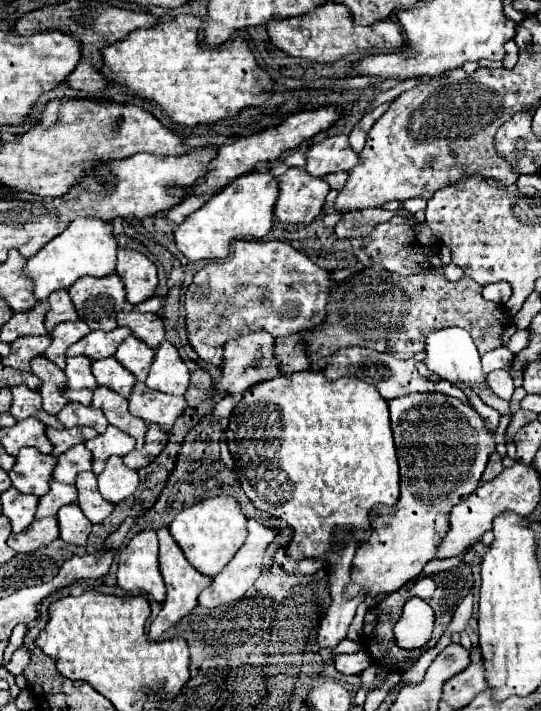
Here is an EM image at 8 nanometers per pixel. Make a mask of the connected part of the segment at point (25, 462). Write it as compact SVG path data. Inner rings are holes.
M23 447L17 455L15 467L9 471L9 477L13 487L17 487L21 493L33 493L41 497L49 491L55 465L57 457L43 455L33 447Z

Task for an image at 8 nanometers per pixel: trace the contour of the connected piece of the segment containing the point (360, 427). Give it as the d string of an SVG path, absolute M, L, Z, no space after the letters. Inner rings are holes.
M323 371L293 373L289 377L279 375L273 381L261 381L261 385L253 385L249 393L243 393L243 399L231 413L225 441L235 463L233 471L251 503L265 513L285 519L293 527L295 535L287 547L287 557L321 557L327 561L333 603L321 621L317 643L319 647L337 647L347 637L355 609L363 601L361 595L347 601L343 589L349 583L355 547L359 539L367 539L371 533L369 511L375 503L392 506L399 499L399 465L387 401L379 397L373 385L353 375L335 381L329 381Z

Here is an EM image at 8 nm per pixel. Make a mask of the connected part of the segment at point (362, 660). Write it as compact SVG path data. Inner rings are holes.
M365 651L353 653L353 655L337 655L335 657L335 669L345 675L359 675L363 669L369 667L369 655Z

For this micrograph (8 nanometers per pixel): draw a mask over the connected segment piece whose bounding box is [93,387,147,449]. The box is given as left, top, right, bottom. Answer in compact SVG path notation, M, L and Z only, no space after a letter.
M97 387L93 395L93 407L101 407L105 417L109 419L111 425L117 429L129 433L131 437L137 439L137 449L145 443L145 433L147 433L147 423L133 417L127 409L127 399L121 397L119 393L107 389L107 387Z

